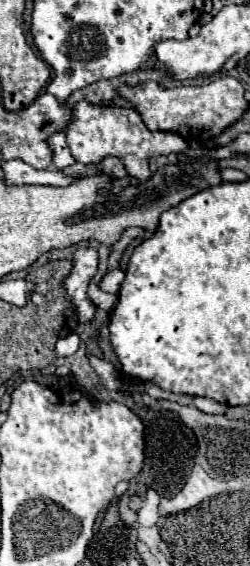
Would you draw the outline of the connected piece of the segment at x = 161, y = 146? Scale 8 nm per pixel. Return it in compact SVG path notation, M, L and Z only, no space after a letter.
M81 101L73 107L73 121L67 129L67 143L71 147L71 155L79 163L97 163L108 156L119 157L127 169L127 173L139 181L147 181L151 177L147 161L151 155L163 155L163 153L183 153L187 157L201 157L211 155L215 159L233 157L233 153L227 147L217 149L193 149L185 143L185 139L177 133L151 133L145 123L141 121L141 115L133 109L123 107L95 107L87 101Z

